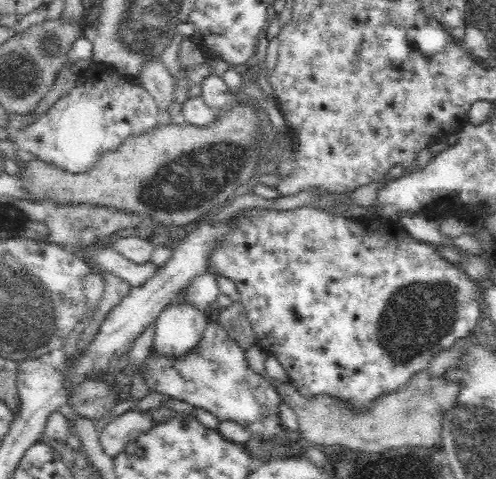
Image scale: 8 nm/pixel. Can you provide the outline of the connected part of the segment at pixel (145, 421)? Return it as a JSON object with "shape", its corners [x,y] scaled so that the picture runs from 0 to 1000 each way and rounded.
{"shape":[[[254,858],[200,902],[200,923],[218,952],[232,954],[254,929],[274,921],[286,902],[317,883],[290,858]]]}

